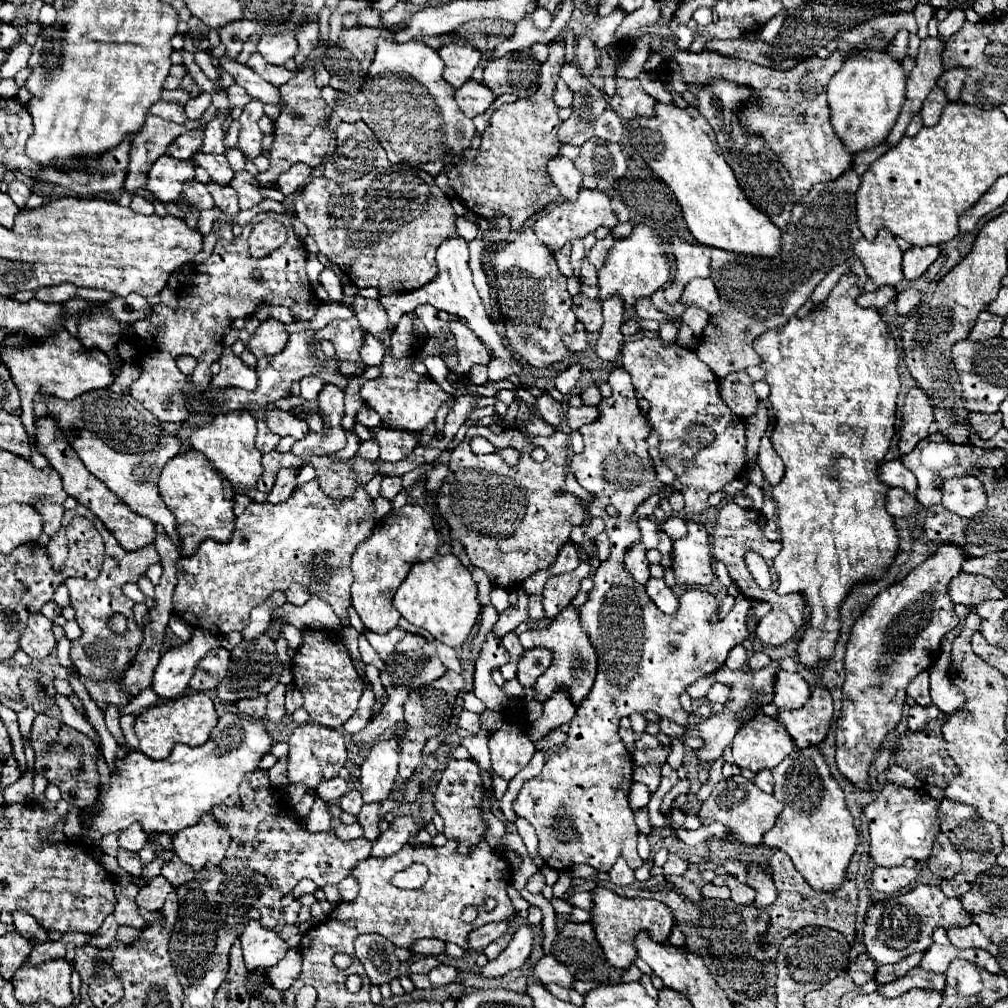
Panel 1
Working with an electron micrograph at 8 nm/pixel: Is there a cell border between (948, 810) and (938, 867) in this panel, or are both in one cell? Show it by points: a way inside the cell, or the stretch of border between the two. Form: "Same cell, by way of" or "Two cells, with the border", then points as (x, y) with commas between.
Two cells, with the border (940, 833), (945, 834), (949, 838), (951, 844), (955, 846), (957, 852), (961, 855), (962, 860), (961, 870), (957, 872), (956, 876), (942, 879)

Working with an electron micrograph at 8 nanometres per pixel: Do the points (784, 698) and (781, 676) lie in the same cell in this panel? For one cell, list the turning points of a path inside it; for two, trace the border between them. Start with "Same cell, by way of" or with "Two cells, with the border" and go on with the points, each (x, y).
Same cell, by way of (783, 687)

